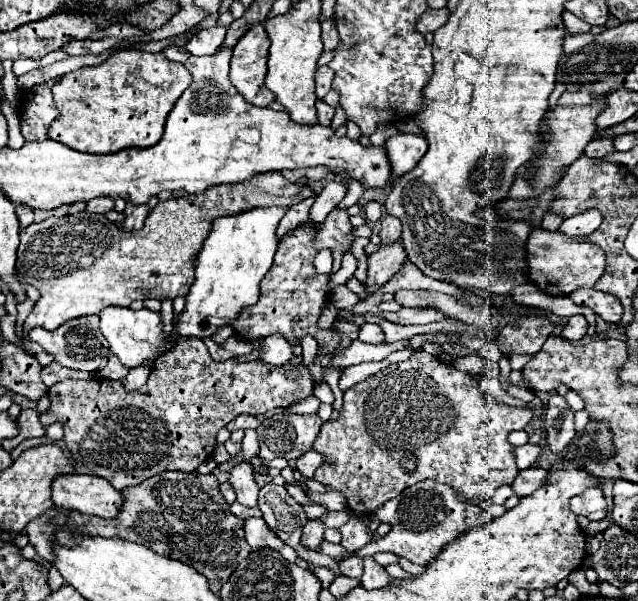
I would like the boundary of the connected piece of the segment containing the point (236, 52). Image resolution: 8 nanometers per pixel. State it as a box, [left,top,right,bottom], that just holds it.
[231,24,275,106]

